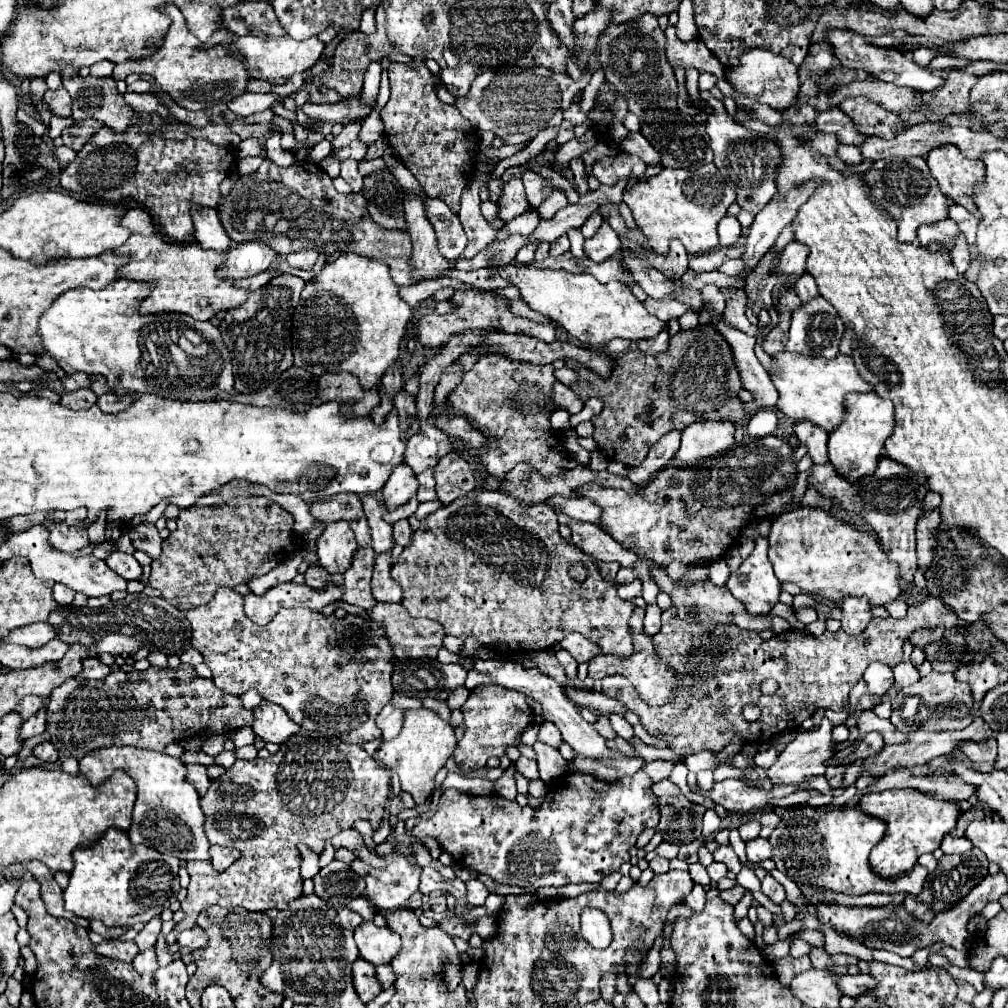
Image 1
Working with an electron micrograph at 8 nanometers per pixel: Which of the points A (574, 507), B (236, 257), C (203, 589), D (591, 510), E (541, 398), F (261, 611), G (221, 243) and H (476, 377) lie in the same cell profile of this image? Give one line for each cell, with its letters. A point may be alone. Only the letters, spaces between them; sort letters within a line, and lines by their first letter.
A D
B
C
E H
F
G

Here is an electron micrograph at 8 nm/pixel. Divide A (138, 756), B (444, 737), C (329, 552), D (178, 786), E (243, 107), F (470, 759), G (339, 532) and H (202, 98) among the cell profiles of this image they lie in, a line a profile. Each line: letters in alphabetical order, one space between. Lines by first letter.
A D
B
C G
E
F
H

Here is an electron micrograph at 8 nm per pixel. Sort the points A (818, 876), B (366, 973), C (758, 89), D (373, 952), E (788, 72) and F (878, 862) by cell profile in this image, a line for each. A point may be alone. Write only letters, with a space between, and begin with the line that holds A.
A
B
C E
D
F

